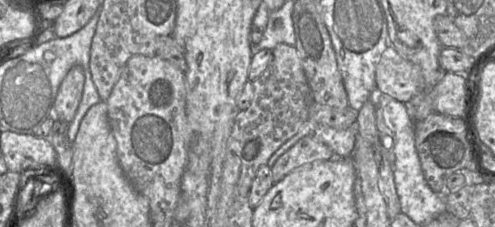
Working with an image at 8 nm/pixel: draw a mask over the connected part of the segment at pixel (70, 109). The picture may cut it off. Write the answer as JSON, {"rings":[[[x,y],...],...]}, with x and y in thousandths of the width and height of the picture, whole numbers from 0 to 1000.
{"rings":[[[147,291],[123,361],[111,436],[111,502],[123,533],[141,542],[162,458],[172,361],[164,291]]]}

